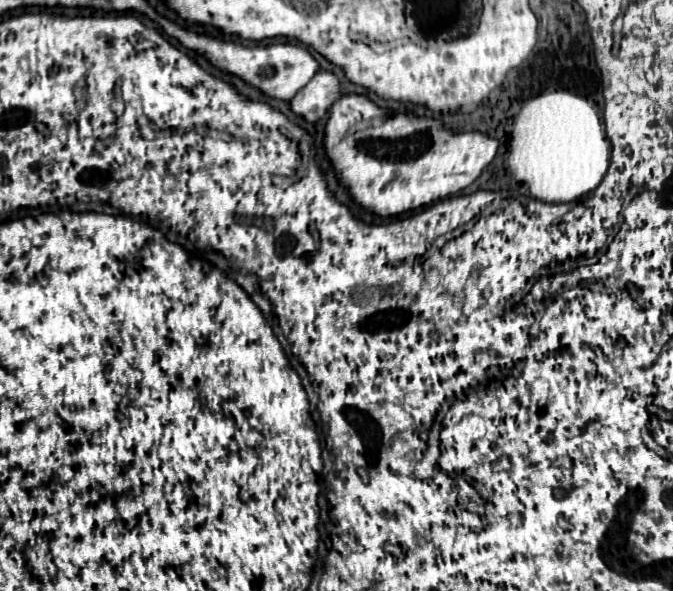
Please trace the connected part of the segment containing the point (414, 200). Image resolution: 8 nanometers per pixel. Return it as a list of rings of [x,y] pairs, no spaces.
[[[344,94],[334,102],[330,112],[324,136],[326,154],[332,160],[340,182],[350,188],[352,198],[378,216],[402,214],[464,190],[494,160],[500,146],[498,140],[484,132],[452,132],[444,128],[438,118],[416,116],[412,112],[390,114],[376,106],[366,94]]]

